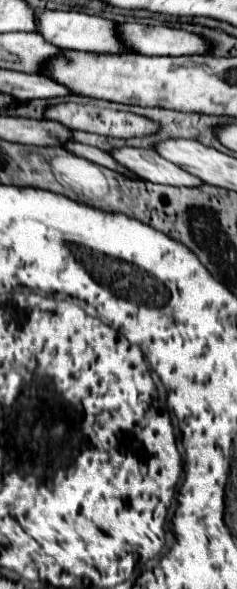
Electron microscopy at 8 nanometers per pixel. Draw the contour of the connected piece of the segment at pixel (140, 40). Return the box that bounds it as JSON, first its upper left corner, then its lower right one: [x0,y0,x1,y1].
[120,23,208,55]

